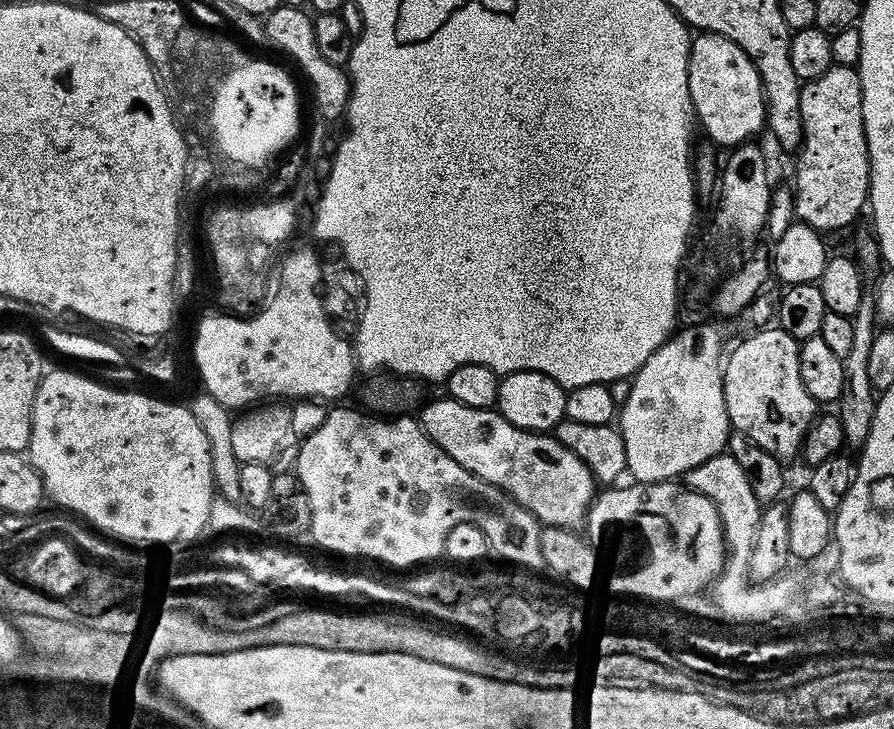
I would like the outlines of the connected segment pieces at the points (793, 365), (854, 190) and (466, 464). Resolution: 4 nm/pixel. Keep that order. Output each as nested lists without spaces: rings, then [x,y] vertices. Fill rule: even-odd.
[[[764,326],[753,336],[748,336],[732,353],[727,353],[724,369],[724,397],[726,398],[726,414],[729,425],[735,431],[754,441],[762,450],[774,454],[781,462],[789,462],[801,455],[804,436],[808,427],[818,415],[818,405],[810,394],[806,394],[806,386],[802,386],[802,374],[798,374],[798,354],[800,346],[786,330],[778,326]]]
[[[833,63],[826,74],[822,74],[813,80],[805,80],[800,86],[800,105],[802,106],[802,126],[804,127],[804,143],[800,145],[796,164],[796,216],[795,219],[802,224],[809,224],[821,234],[836,232],[839,228],[848,228],[860,216],[860,211],[865,211],[869,203],[868,194],[868,147],[866,146],[866,134],[864,133],[864,119],[862,118],[862,82],[856,68],[847,68],[841,64]]]
[[[451,398],[429,399],[421,407],[418,419],[424,433],[438,445],[458,466],[470,470],[478,478],[498,486],[507,496],[512,496],[527,512],[533,512],[541,525],[553,528],[575,529],[588,515],[588,509],[598,492],[598,481],[592,471],[566,446],[562,446],[555,435],[543,432],[527,432],[514,426],[491,408],[471,408]]]

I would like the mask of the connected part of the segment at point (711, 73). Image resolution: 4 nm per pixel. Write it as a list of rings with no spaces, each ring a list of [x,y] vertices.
[[[700,32],[693,39],[688,59],[688,89],[695,119],[713,145],[725,144],[725,149],[731,150],[765,131],[766,105],[760,75],[754,62],[730,38],[716,32]]]

